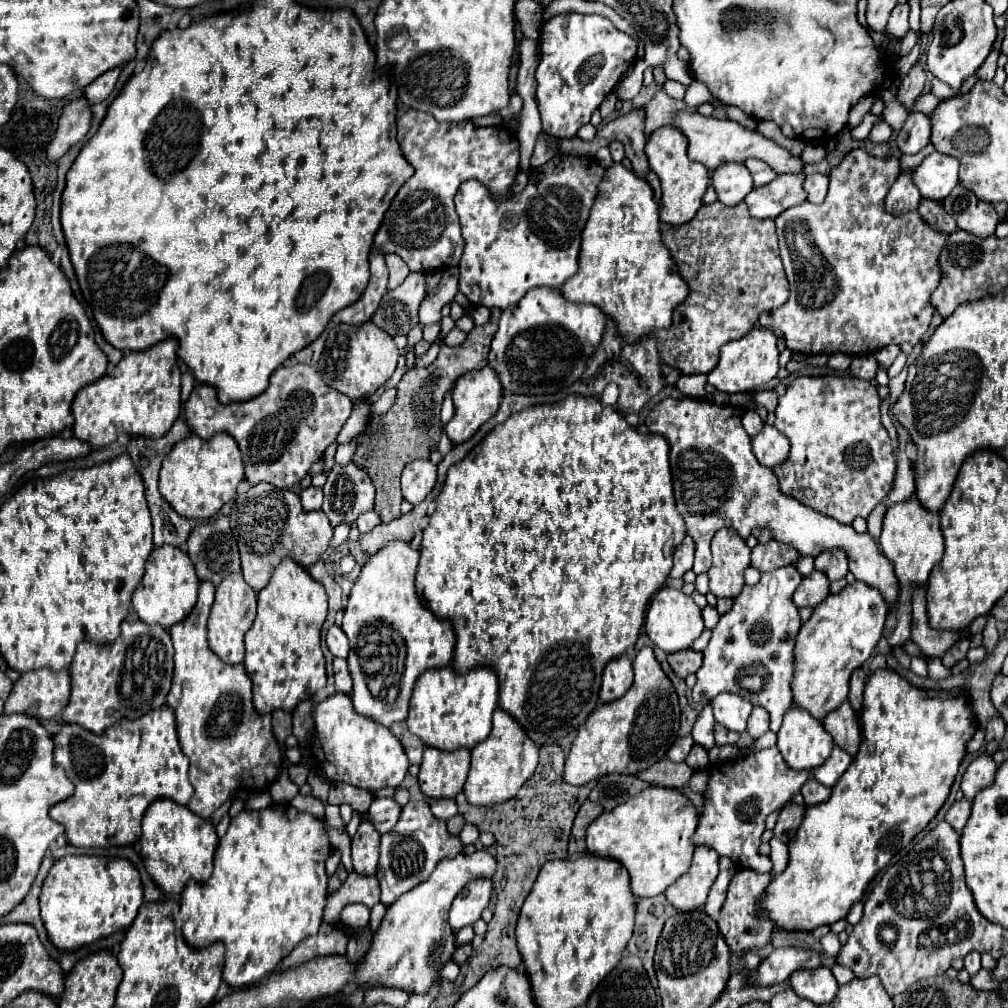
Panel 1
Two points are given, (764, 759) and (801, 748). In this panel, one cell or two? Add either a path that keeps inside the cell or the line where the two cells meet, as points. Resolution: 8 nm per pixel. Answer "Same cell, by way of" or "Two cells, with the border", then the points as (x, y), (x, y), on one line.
Two cells, with the border (776, 746), (790, 769), (803, 771), (814, 770), (824, 765), (829, 759), (834, 745)

